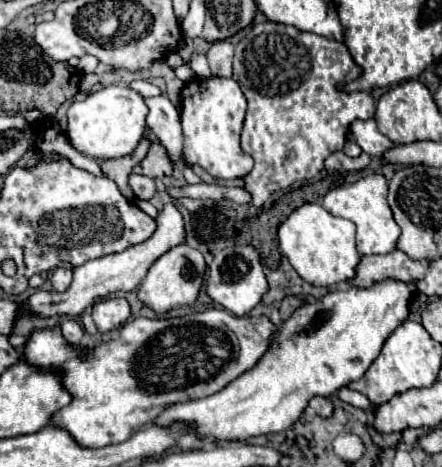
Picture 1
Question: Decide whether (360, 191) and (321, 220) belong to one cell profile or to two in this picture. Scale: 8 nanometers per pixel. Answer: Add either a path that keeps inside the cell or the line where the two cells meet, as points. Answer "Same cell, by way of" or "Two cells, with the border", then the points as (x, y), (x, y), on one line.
Two cells, with the border (320, 202), (322, 207), (332, 215), (343, 217), (354, 223), (356, 226), (356, 247), (361, 256)

